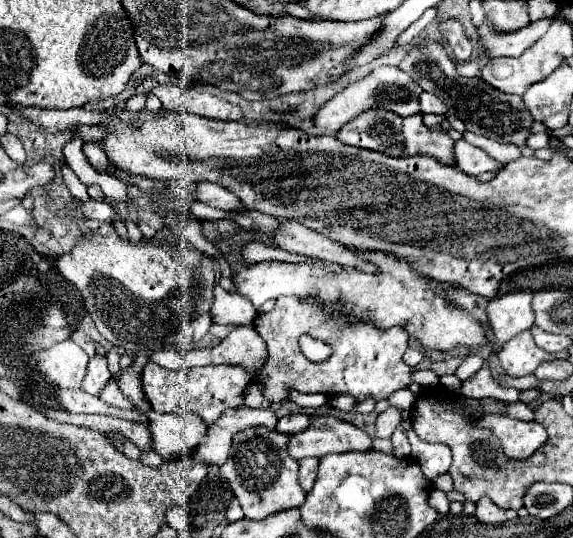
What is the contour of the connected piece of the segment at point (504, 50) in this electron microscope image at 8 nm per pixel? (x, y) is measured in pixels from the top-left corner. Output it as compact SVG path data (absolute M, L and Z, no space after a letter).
M540 19L516 33L508 33L508 35L496 33L494 27L488 21L484 21L478 27L478 37L490 57L518 57L548 31L552 21L554 19Z

